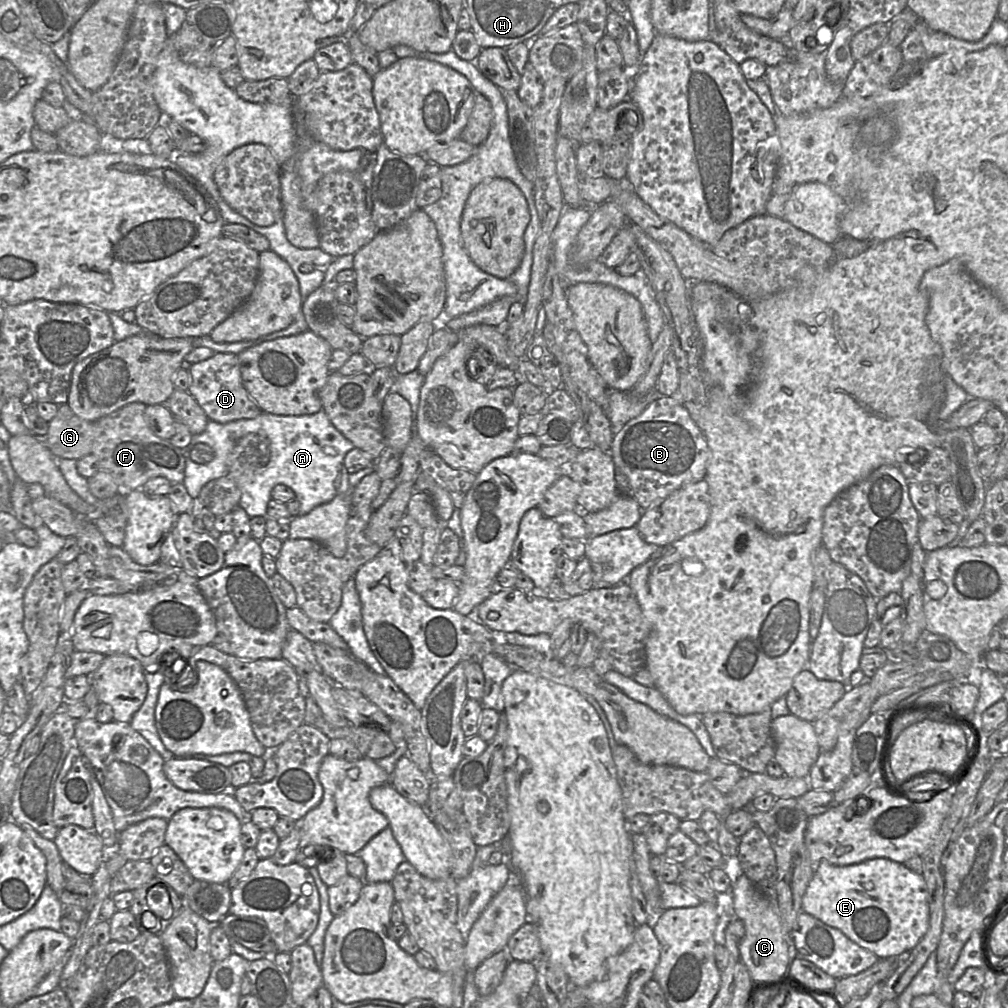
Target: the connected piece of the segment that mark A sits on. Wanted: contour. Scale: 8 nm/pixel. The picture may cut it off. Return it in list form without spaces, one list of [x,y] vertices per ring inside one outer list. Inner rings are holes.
[[[322,409],[311,415],[285,416],[262,412],[254,419],[240,419],[228,423],[209,421],[201,434],[192,435],[190,444],[182,449],[185,457],[183,484],[188,494],[195,499],[209,481],[224,477],[228,473],[227,459],[236,440],[249,433],[265,435],[270,442],[270,459],[265,467],[257,470],[250,483],[241,488],[239,506],[250,518],[267,517],[267,506],[272,489],[283,484],[290,487],[299,501],[297,515],[306,515],[315,507],[331,501],[339,494],[351,491],[349,473],[345,467],[345,455],[355,446],[331,423]],[[197,443],[204,443],[215,451],[214,459],[206,464],[198,464],[191,459],[191,450]]]

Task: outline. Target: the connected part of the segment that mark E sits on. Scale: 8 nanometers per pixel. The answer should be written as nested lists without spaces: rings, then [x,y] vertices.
[[[888,858],[836,866],[822,860],[802,898],[802,911],[839,929],[859,946],[879,958],[902,958],[929,927],[929,903],[925,879]]]

